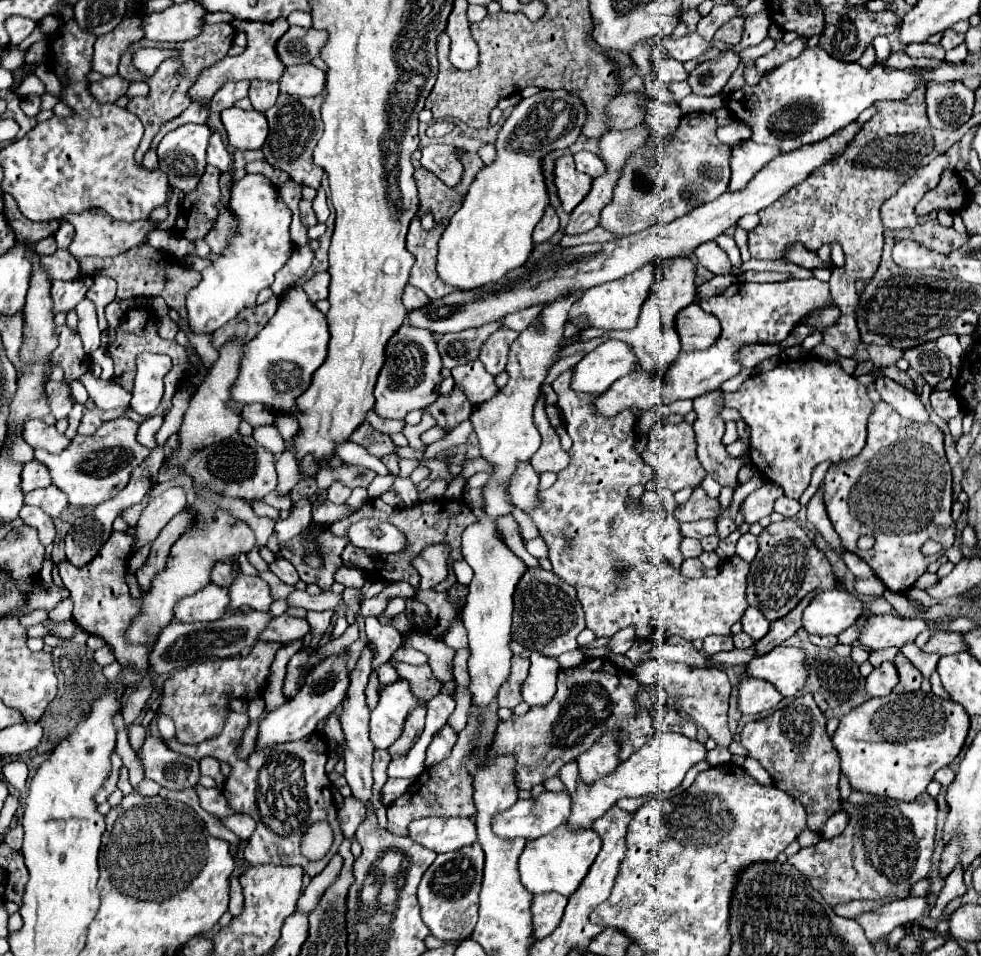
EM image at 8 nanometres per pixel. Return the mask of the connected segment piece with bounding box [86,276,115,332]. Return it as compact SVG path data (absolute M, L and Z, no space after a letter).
M107 276L95 278L95 284L89 288L86 297L95 304L99 328L105 332L109 326L107 326L103 310L109 302L115 300L115 280Z

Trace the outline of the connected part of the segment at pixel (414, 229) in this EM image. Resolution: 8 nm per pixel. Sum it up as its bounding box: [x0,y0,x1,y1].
[405,218,455,300]

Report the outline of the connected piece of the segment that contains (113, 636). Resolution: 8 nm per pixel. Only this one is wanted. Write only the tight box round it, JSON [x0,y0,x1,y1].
[59,532,149,670]

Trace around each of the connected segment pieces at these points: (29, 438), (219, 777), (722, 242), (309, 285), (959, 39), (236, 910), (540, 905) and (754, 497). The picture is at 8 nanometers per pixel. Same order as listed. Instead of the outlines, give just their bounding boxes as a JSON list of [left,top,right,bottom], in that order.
[[23,420,71,454],[199,757,226,789],[715,234,741,268],[303,272,329,302],[941,28,963,50],[229,882,243,916],[531,894,567,940],[741,482,783,524]]

